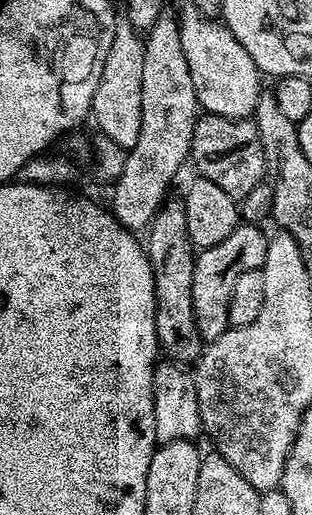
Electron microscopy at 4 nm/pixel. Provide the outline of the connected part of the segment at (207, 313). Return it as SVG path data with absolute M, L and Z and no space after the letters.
M241 223L218 246L203 249L195 257L193 272L193 314L197 330L204 342L216 340L230 326L230 294L234 291L236 280L246 270L263 268L269 237L259 232L255 223Z

